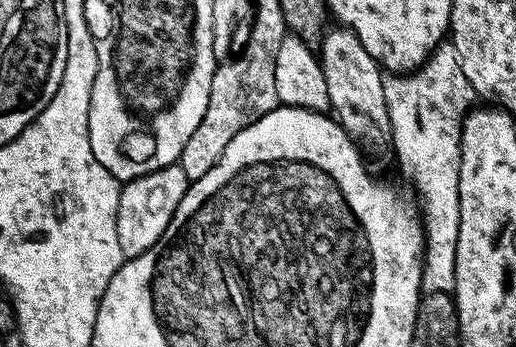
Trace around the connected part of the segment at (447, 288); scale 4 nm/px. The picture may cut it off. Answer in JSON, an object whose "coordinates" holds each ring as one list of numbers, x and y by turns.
{"coordinates":[[449,40,440,42,418,70,392,77,389,86,391,91,385,96,385,104,389,108,393,155,399,161,400,172,419,193,417,209,423,223,422,293,451,294,455,289,457,236,461,220,461,132,463,119,476,105,477,95,465,72,461,72,457,48,453,48]]}

